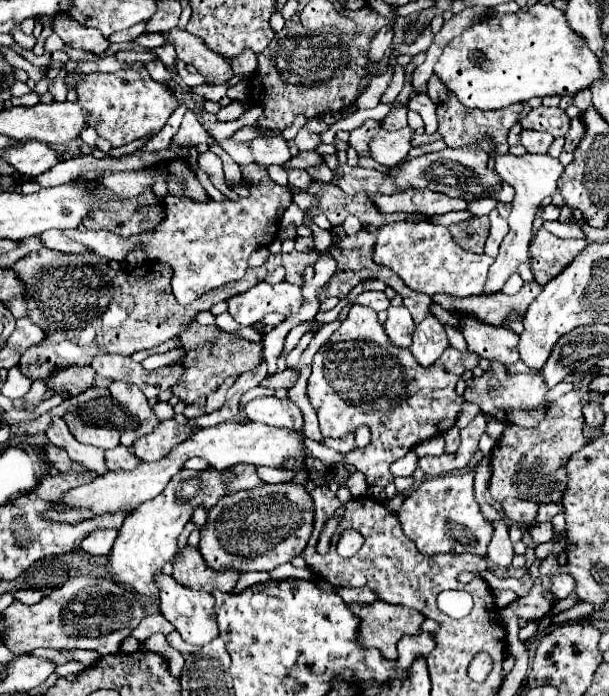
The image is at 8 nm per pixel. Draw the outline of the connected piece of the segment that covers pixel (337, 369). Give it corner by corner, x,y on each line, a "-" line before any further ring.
351,306
347,318
333,332
333,336
319,348
313,356
313,370
309,376
309,400
319,416
319,426
323,436
341,438
349,432
355,432
357,426
367,424
371,428
371,442
365,446
363,458
355,458
355,466
365,474
369,486
381,486
393,482
393,474
389,472
389,464
397,458
405,456
413,446
413,436
437,436
449,430
465,402
455,394
455,382
463,372
433,372
433,364
429,368
421,368
409,350
397,348
391,344
383,326
377,322
377,312
369,306

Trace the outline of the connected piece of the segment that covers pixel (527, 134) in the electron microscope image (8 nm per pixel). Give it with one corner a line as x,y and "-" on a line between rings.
523,130
521,132
521,144
531,154
547,154
547,148
551,146
553,136
549,132
537,132
537,130

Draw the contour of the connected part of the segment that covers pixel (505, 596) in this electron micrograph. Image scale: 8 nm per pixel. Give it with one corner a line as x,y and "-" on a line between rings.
498,589
493,591
493,595
495,605
500,609
505,608
505,606
507,606
507,604
509,604
509,602
511,602
511,600
515,598
515,596
517,596
517,594
515,594
515,592
511,592
511,590
498,590

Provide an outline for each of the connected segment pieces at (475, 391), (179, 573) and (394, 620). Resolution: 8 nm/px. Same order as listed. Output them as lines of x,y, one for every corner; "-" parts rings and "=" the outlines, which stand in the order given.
491,362
489,370
481,376
473,376
467,380
467,390
463,398
467,402
475,402
485,414
501,422
511,422
523,428
533,428
543,420
543,402
545,402
545,380
541,374
509,374
503,364
=
185,546
179,556
173,558
173,578
191,590
221,590
231,592
241,572
217,572
205,564
197,548
=
381,600
367,606
351,604
351,610
361,618
361,646
377,648
388,660
397,659
399,640
409,634
421,634
421,626
425,622
421,612
405,606
391,606

